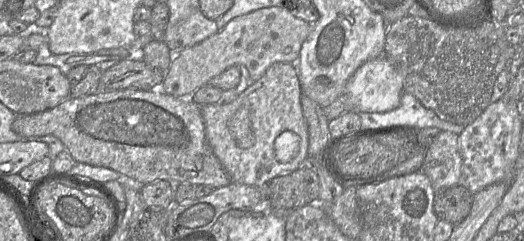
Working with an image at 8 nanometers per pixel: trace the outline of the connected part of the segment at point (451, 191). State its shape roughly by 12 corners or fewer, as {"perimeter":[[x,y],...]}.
{"perimeter":[[463,185],[435,188],[439,220],[458,224],[473,193]]}

